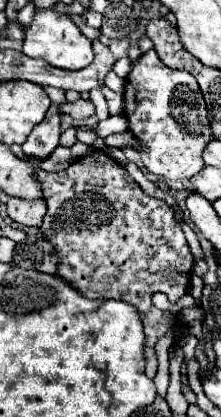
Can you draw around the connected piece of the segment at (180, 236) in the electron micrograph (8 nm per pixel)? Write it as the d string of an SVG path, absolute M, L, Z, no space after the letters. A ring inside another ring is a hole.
M103 150L75 160L63 172L45 172L37 166L35 178L47 202L47 214L39 230L55 246L59 256L57 274L87 298L115 298L139 308L147 336L145 372L153 380L159 364L155 354L159 338L169 332L173 336L189 332L189 324L177 314L161 312L151 302L155 292L165 292L171 302L189 292L195 256L173 210L167 202L147 196L129 172Z

